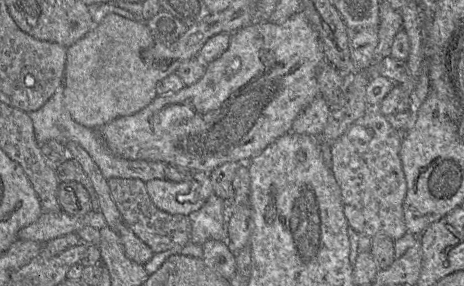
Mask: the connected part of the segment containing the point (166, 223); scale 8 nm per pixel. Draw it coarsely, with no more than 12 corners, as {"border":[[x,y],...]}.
{"border":[[108,179],[123,222],[154,253],[190,242],[188,215],[151,201],[146,182]]}

